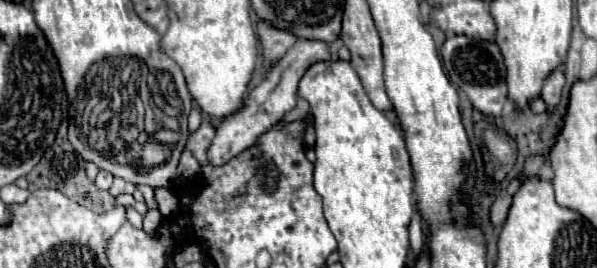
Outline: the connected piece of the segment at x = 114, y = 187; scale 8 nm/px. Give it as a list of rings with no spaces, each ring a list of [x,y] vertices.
[[[115,178],[113,184],[111,184],[111,188],[109,188],[109,194],[117,198],[117,196],[121,196],[121,194],[133,194],[133,190],[135,190],[133,184],[129,184],[129,182],[121,180],[121,178]]]

